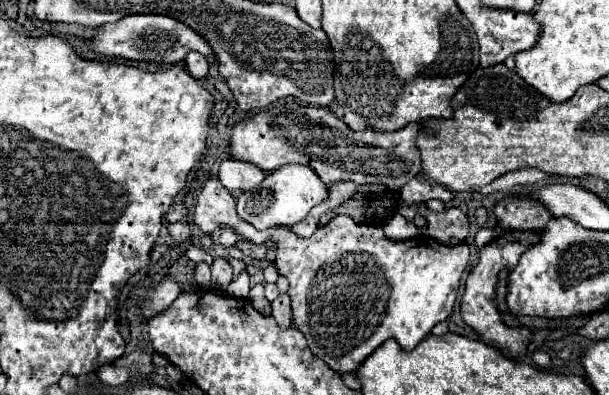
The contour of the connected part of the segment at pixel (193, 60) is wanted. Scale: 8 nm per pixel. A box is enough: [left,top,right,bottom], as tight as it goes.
[186,51,208,79]

